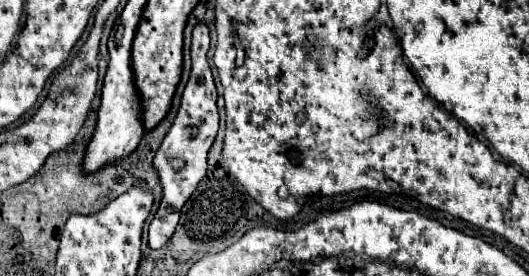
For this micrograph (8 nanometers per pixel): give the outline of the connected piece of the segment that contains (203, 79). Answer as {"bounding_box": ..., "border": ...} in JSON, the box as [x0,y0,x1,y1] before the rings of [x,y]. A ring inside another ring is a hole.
{"bounding_box":[148,23,218,249],"border":[[[198,23],[194,27],[194,35],[192,35],[192,73],[190,73],[190,79],[188,79],[184,95],[182,95],[182,105],[178,109],[178,115],[176,115],[168,135],[164,137],[160,149],[156,151],[156,157],[154,157],[154,171],[162,185],[162,201],[150,223],[150,241],[148,241],[150,249],[160,249],[170,239],[170,235],[174,233],[174,229],[178,225],[182,205],[190,199],[190,195],[196,191],[198,183],[206,175],[206,155],[218,133],[216,87],[214,87],[208,59],[206,59],[208,47],[210,47],[208,27],[204,23]]]}

